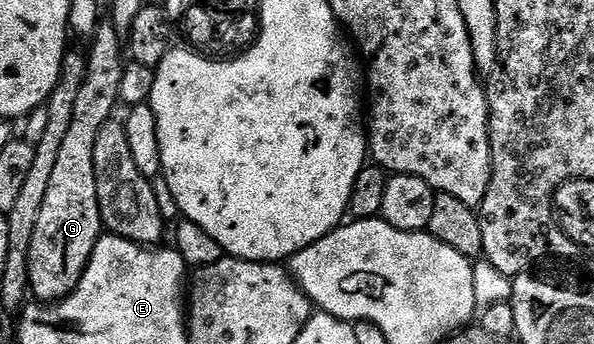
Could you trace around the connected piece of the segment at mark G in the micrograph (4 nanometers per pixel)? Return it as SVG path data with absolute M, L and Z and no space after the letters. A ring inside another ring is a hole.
M109 19L102 20L88 45L87 75L83 87L79 87L71 128L59 150L47 196L43 198L43 208L35 223L35 236L31 239L29 288L32 296L41 303L61 301L77 290L97 240L103 235L95 187L95 139L99 137L99 131L103 131L103 123L110 121L116 114L113 112L119 109L119 83L123 83L127 57L123 52L123 34Z

